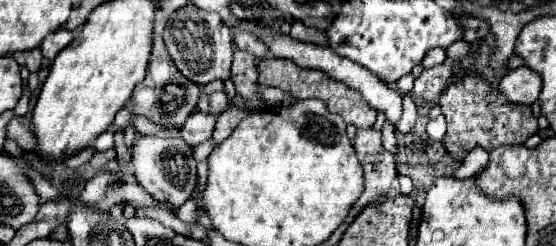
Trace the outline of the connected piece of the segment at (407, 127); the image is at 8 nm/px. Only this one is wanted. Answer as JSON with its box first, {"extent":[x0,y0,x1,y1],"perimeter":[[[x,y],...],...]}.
{"extent":[398,96,418,134],"perimeter":[[[404,96],[404,114],[402,114],[402,118],[400,118],[398,130],[400,130],[402,134],[408,134],[408,132],[414,128],[416,118],[418,118],[418,110],[416,110],[414,100],[412,100],[410,96]]]}

